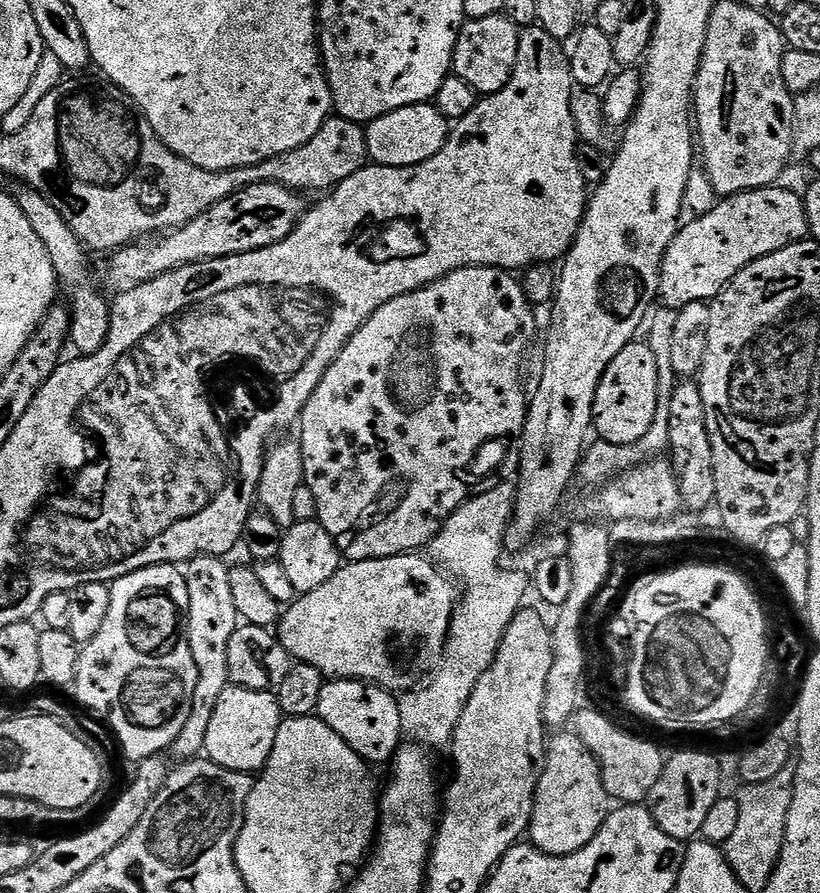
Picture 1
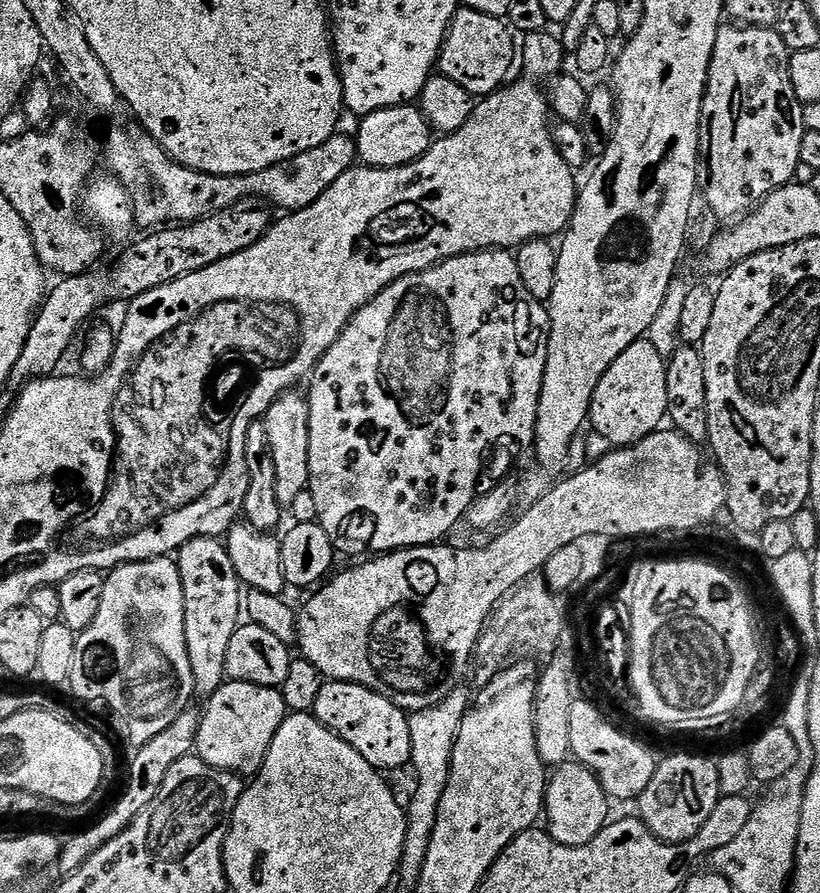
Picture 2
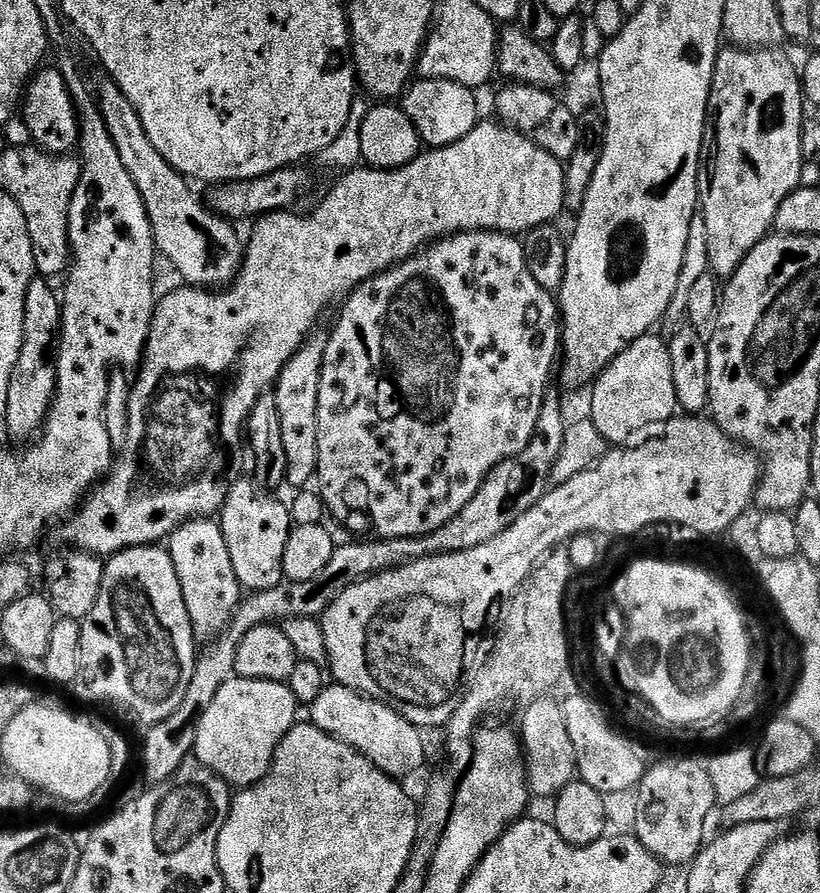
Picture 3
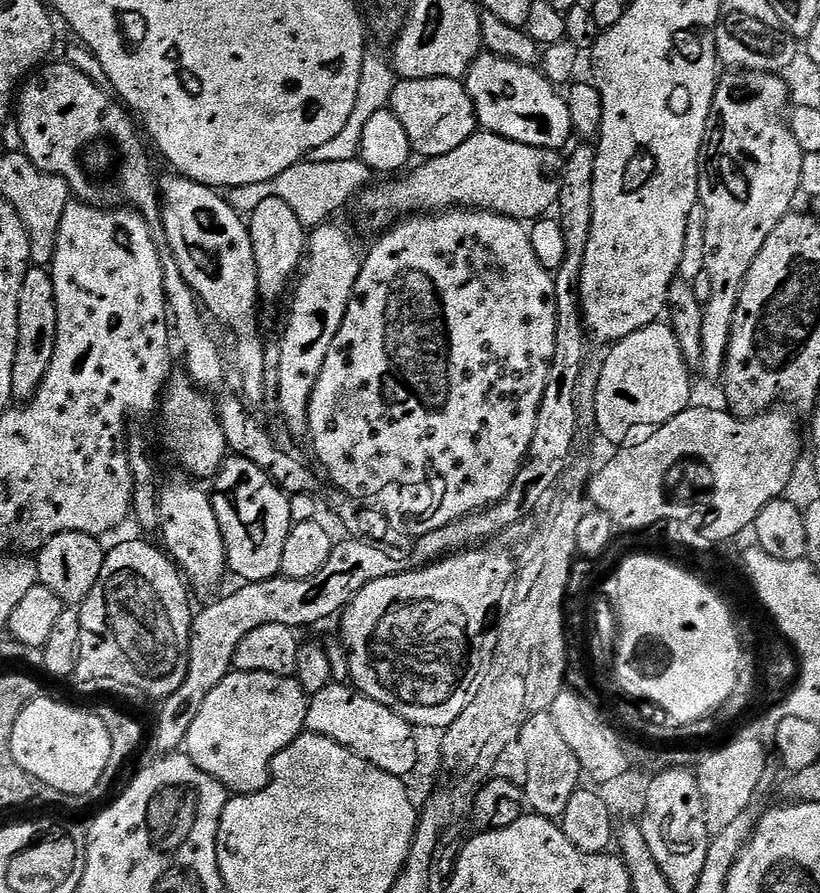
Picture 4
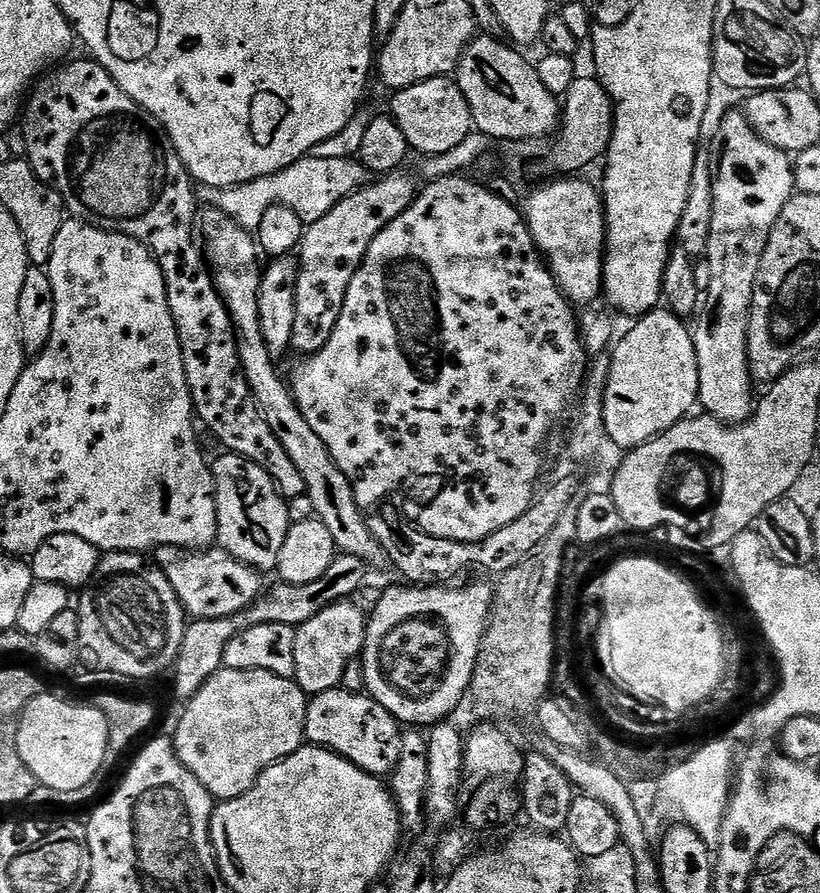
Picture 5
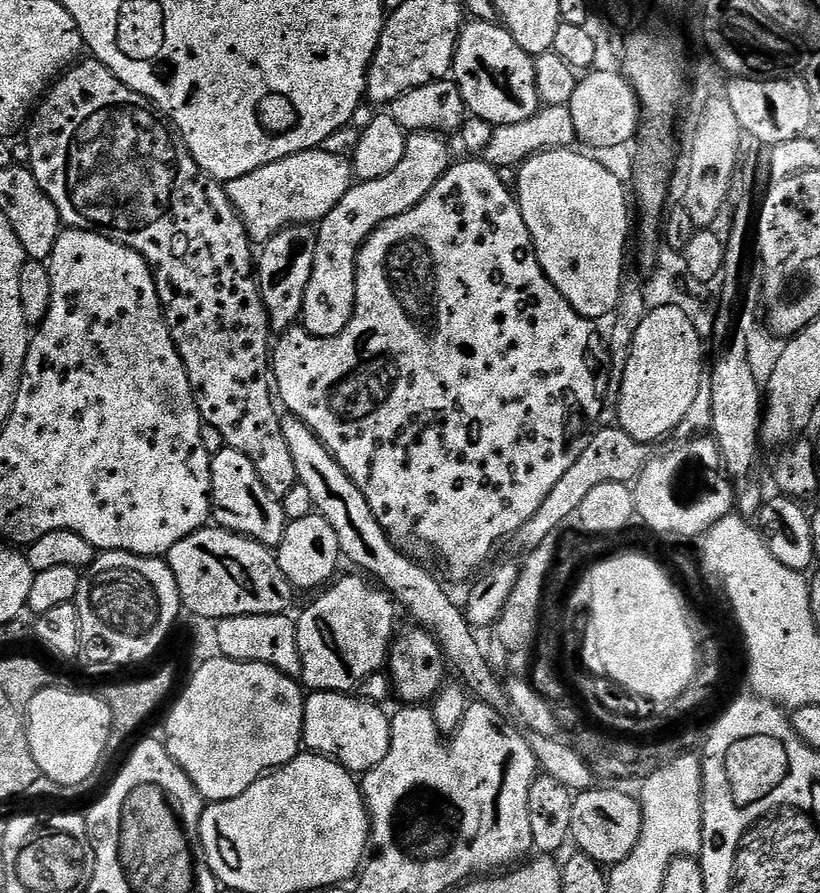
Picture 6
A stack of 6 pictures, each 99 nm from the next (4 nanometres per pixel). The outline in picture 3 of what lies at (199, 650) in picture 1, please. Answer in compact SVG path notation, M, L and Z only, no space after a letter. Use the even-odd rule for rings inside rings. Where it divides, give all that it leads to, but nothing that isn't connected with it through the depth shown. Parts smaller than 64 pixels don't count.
M212 518L188 520L168 537L166 547L182 586L182 598L186 598L186 614L190 614L197 641L207 642L219 636L242 599L234 562L230 562L230 550L219 523Z

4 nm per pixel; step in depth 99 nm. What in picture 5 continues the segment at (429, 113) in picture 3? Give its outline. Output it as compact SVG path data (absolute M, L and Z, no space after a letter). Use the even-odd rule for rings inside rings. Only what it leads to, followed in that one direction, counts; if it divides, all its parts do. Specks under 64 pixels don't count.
M447 76L430 78L414 86L395 89L391 96L392 120L398 126L398 130L402 130L409 149L420 156L446 154L446 150L466 142L466 138L474 130L466 94L462 94L455 79Z

